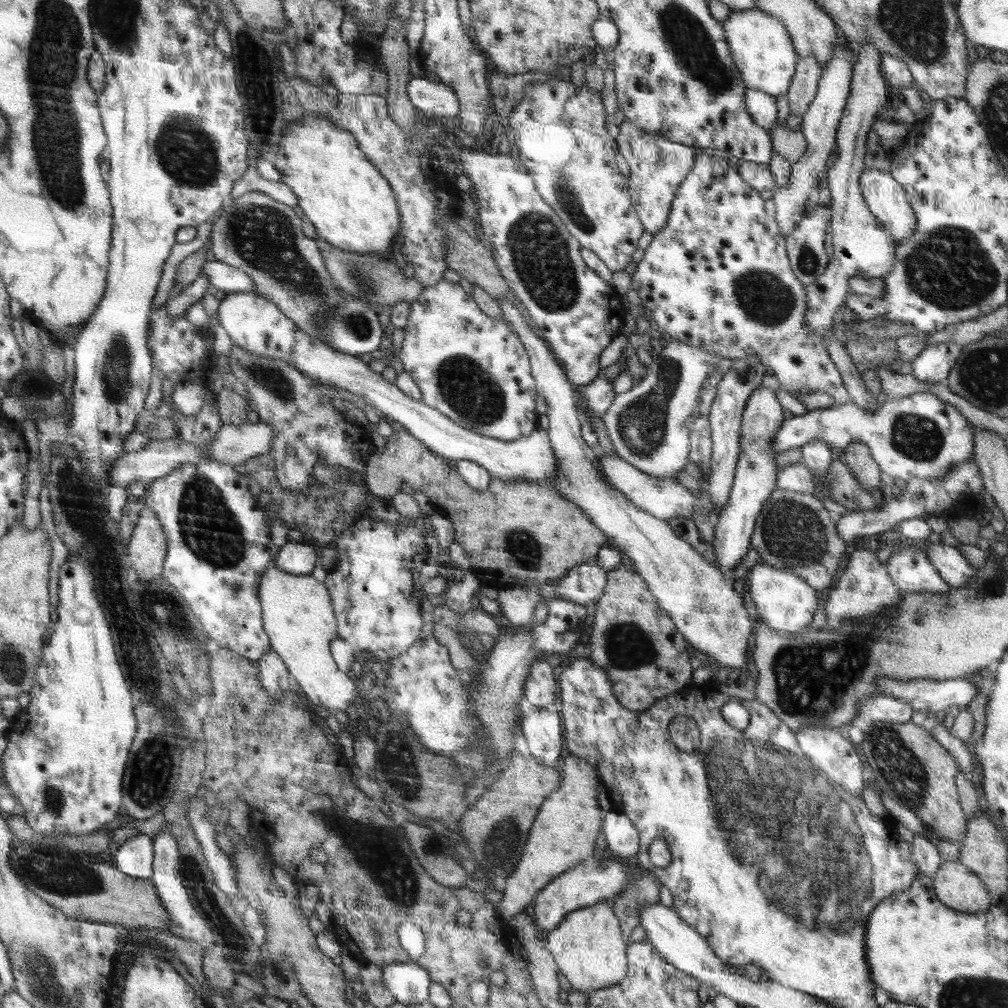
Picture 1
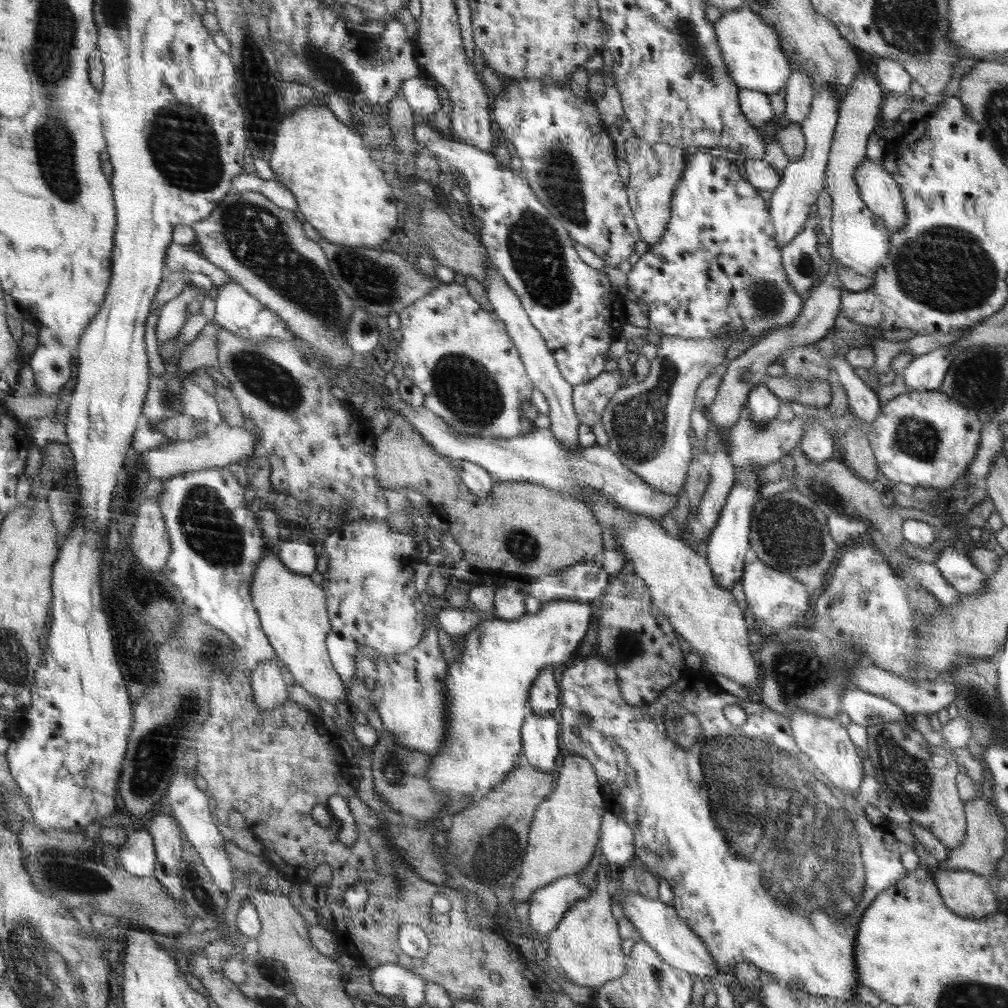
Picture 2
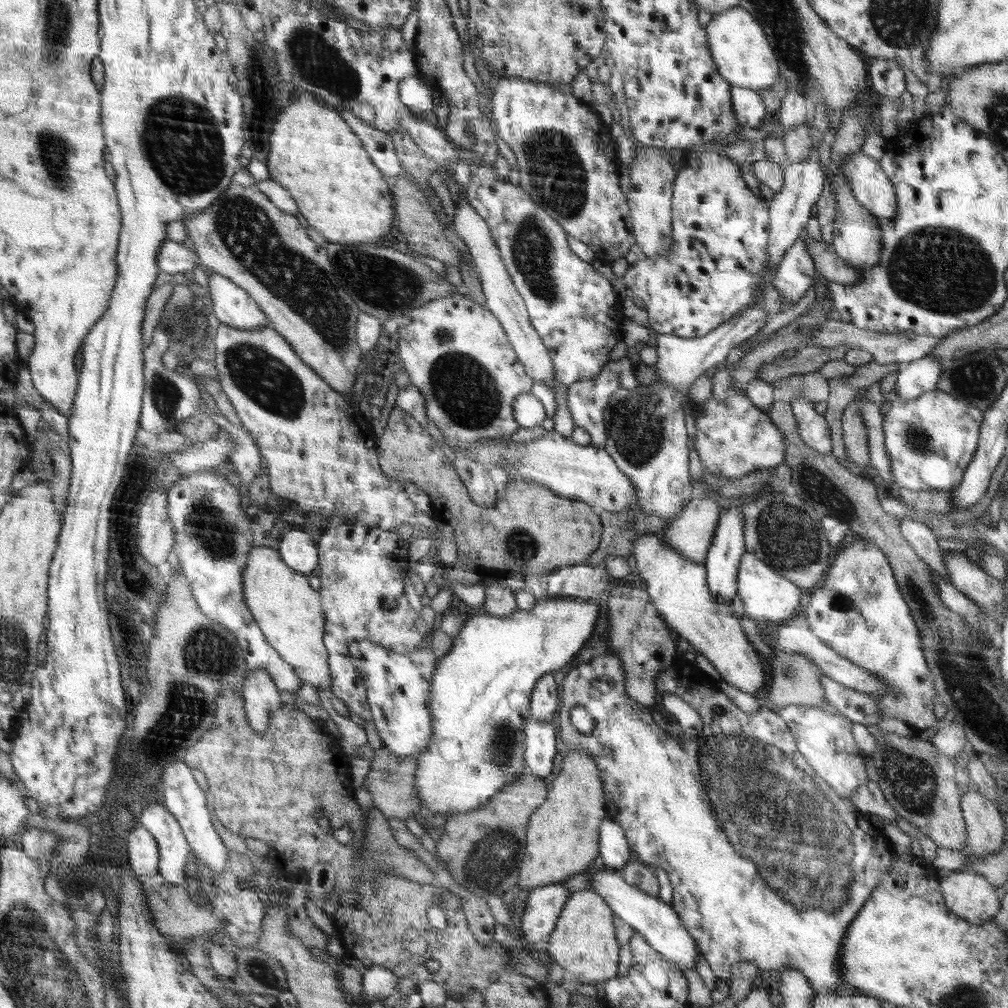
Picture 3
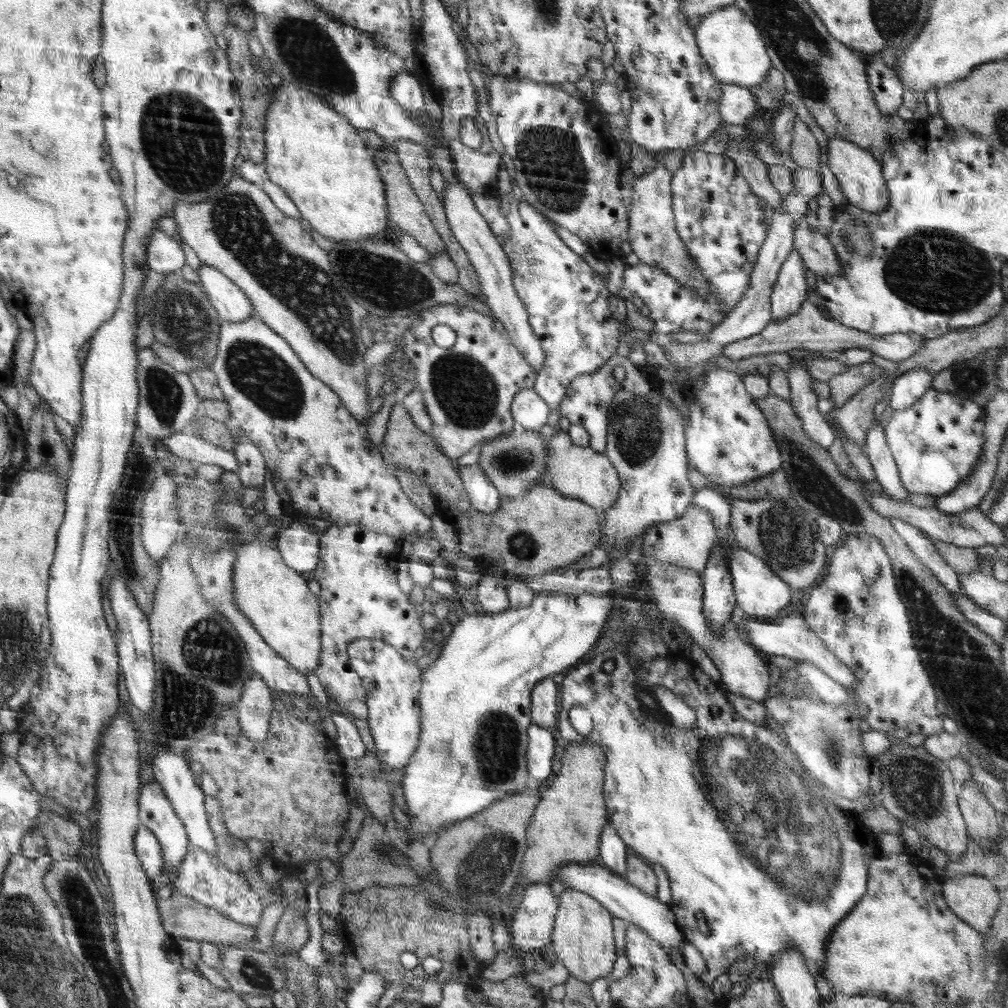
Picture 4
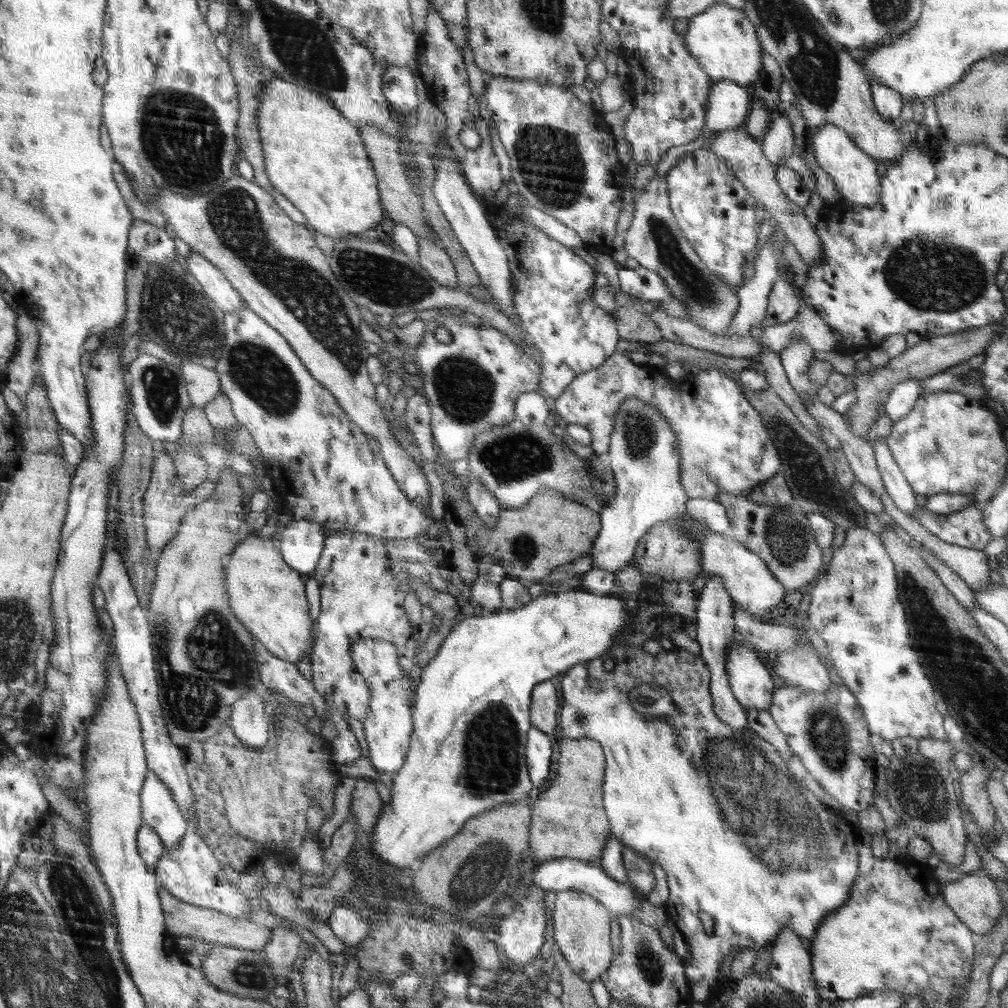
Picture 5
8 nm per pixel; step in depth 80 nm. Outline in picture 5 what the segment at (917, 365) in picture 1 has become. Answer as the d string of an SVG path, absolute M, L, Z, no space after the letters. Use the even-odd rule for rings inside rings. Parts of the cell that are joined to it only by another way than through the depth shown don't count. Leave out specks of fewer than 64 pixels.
M910 378L896 385L884 404L885 414L892 423L900 421L914 408L916 400L922 396L922 378Z

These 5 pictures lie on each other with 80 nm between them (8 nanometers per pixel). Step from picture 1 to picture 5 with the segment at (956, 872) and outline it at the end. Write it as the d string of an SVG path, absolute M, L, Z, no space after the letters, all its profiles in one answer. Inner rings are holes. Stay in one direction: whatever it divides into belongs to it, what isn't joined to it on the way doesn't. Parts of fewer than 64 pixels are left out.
M984 870L966 874L964 878L950 882L942 888L946 905L954 912L968 929L976 935L986 935L997 925L1004 903L996 884L987 876Z

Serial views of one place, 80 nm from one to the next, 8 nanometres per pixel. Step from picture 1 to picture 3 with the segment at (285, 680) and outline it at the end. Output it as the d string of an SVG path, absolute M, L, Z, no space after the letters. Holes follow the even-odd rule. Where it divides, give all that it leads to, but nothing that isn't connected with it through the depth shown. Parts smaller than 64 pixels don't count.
M256 670L246 676L242 696L245 701L245 713L249 726L260 734L269 726L271 714L284 703L280 700L280 690L274 684L268 672Z

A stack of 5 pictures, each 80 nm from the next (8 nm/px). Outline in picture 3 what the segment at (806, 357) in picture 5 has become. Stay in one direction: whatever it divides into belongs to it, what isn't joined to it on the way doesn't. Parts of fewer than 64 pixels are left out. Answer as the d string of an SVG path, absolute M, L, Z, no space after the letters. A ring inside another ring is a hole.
M794 398L791 404L800 438L805 445L818 454L830 455L832 452L830 428L823 416L816 412L811 400Z

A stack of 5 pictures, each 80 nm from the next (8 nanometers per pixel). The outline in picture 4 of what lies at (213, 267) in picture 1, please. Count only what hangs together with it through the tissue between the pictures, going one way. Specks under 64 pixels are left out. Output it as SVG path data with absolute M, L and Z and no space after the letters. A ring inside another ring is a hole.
M160 227L148 247L148 263L154 272L174 272L185 265L181 241L164 233Z

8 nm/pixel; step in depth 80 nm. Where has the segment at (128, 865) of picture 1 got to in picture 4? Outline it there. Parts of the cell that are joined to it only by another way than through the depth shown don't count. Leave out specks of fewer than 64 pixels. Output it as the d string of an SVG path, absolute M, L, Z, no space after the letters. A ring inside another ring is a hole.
M142 825L136 834L136 853L141 859L141 866L145 874L150 878L162 874L164 869L164 851L161 849L161 843L158 842L157 835Z

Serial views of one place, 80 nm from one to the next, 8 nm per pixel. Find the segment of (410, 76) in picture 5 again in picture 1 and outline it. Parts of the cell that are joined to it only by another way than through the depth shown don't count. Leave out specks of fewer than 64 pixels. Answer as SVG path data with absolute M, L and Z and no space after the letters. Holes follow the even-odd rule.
M424 76L412 77L407 84L407 95L417 110L435 117L452 116L450 120L456 124L460 102L453 88Z

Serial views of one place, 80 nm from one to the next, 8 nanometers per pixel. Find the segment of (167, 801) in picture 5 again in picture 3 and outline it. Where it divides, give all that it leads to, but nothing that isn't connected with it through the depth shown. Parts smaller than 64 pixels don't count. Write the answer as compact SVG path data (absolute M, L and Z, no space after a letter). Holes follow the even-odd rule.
M148 802L142 808L139 824L157 839L160 850L158 876L172 886L183 884L192 848L176 816L164 803Z

